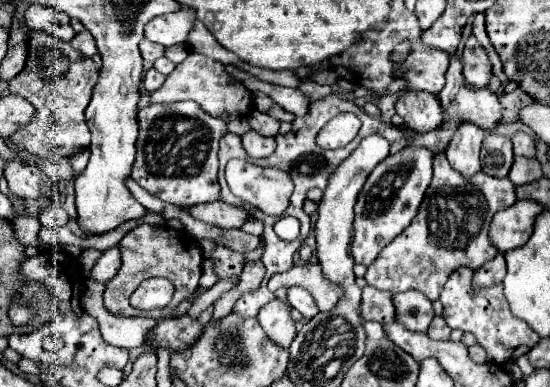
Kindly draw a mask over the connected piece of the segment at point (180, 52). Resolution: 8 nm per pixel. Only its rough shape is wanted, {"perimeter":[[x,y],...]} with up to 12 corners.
{"perimeter":[[170,46],[164,54],[174,64],[180,64],[188,50],[186,46]]}

